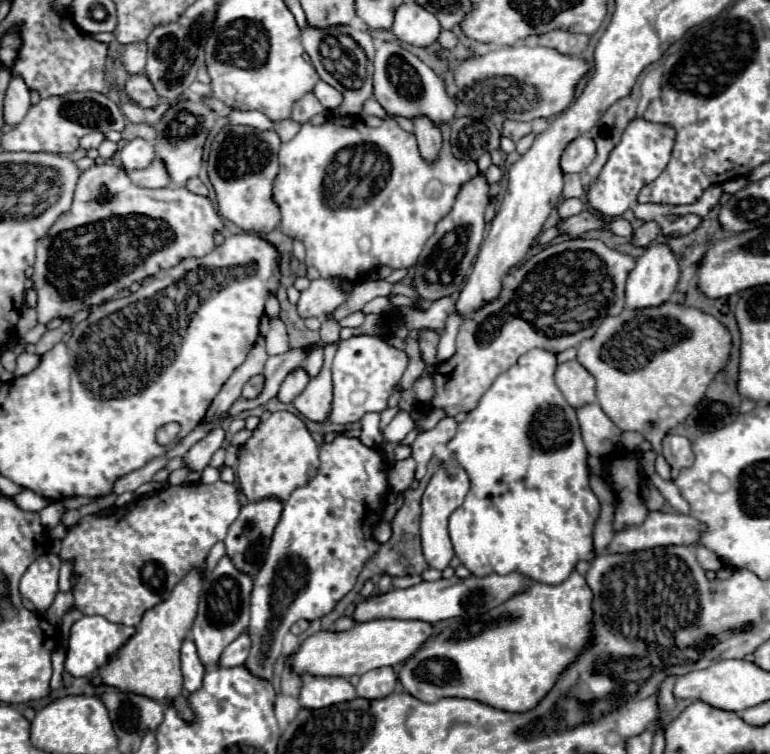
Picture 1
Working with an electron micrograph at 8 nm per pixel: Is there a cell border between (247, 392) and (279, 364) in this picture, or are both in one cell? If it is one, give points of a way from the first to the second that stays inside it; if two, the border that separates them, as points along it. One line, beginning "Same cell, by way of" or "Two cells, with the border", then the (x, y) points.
Two cells, with the border (242, 398), (254, 400), (260, 396), (260, 393), (262, 393), (262, 391), (264, 390), (265, 383), (265, 377), (263, 374)

